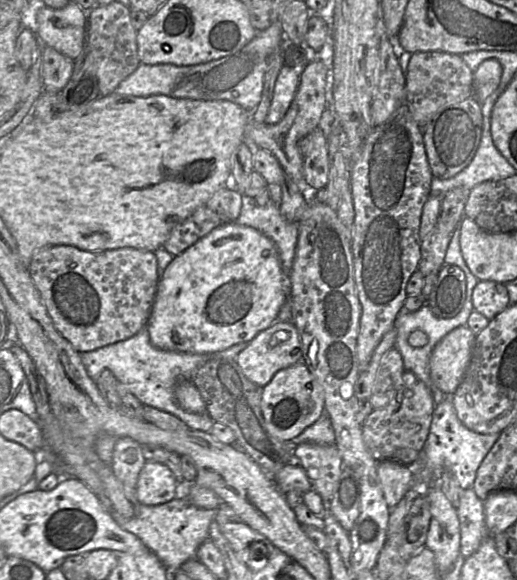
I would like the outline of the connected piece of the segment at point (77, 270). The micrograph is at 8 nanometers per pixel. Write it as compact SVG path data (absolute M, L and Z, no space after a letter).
M72 245L46 246L32 255L29 272L54 327L80 353L128 339L146 326L158 285L155 253L130 247L91 252Z

